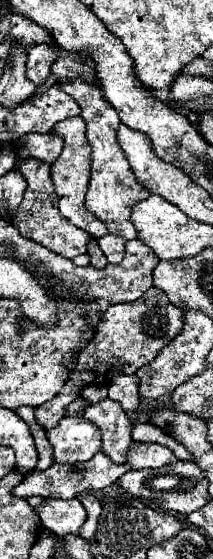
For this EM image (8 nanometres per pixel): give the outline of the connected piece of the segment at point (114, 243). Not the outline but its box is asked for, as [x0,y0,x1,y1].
[96,233,126,263]

